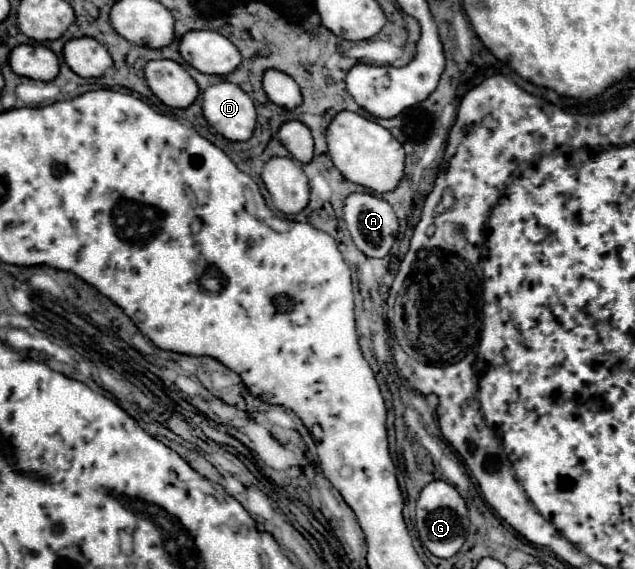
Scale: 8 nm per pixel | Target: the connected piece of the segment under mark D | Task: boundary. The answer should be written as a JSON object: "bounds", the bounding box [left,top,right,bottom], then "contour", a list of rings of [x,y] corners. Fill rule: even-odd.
{"bounds":[201,81,255,141],"contour":[[[221,81],[207,87],[201,95],[203,115],[209,125],[231,141],[247,141],[255,129],[255,105],[235,83]]]}

